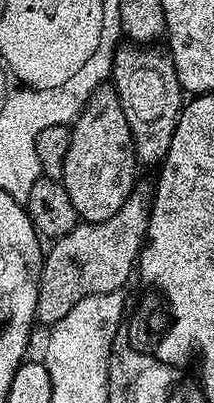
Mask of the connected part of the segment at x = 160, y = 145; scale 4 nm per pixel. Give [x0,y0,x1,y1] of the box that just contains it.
[112,43,184,165]

